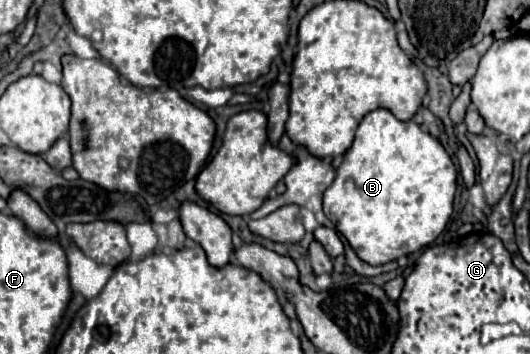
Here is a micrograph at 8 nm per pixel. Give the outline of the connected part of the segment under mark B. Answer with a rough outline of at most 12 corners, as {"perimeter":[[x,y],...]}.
{"perimeter":[[378,108],[324,192],[358,258],[418,252],[452,214],[452,158]]}

